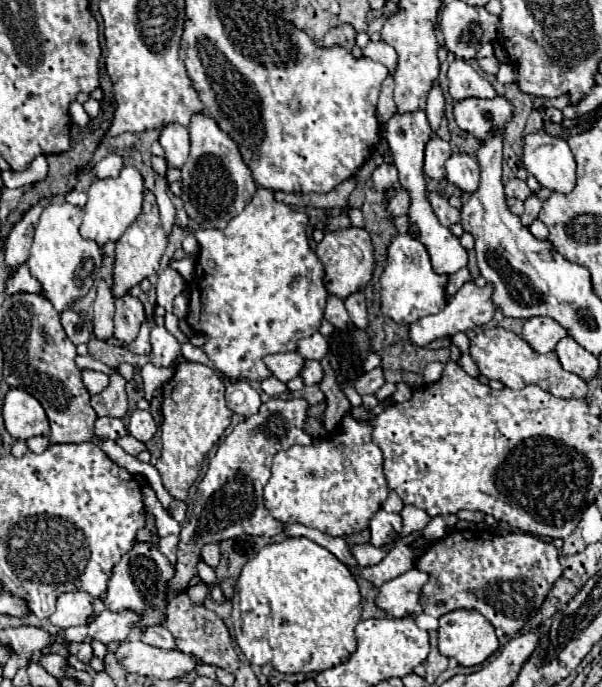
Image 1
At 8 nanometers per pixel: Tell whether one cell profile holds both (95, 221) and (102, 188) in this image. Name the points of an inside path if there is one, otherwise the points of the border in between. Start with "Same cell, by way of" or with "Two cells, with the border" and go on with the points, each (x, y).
Same cell, by way of (96, 202)

